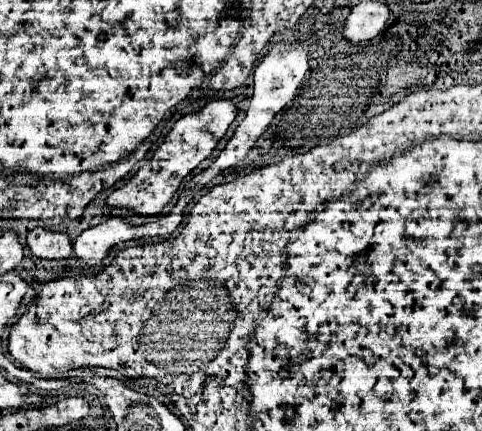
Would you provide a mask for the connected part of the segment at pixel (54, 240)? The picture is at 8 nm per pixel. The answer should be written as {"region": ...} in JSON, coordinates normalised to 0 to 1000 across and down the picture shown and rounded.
{"region":[[[75,527],[62,536],[54,555],[62,582],[71,596],[83,601],[141,601],[149,596],[149,564],[137,541],[95,536],[87,527]]]}

